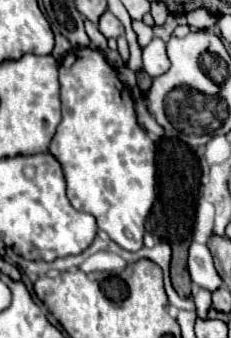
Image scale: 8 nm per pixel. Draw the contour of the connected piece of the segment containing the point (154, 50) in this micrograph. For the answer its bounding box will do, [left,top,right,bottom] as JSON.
[142,38,170,78]

